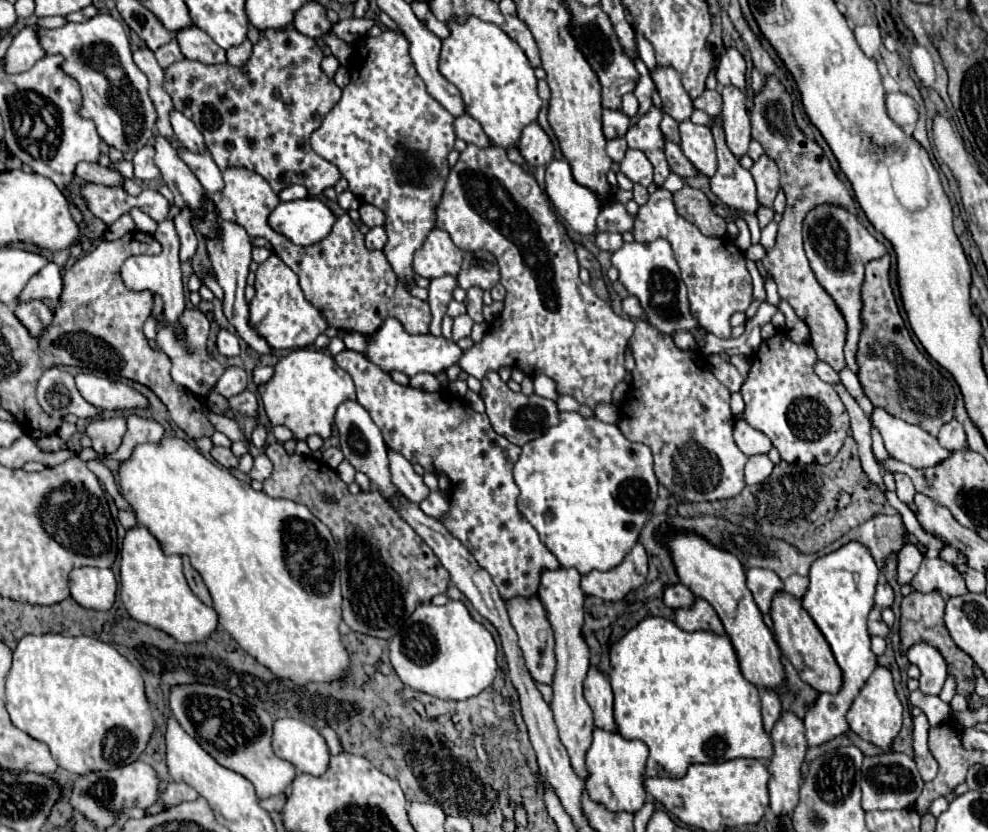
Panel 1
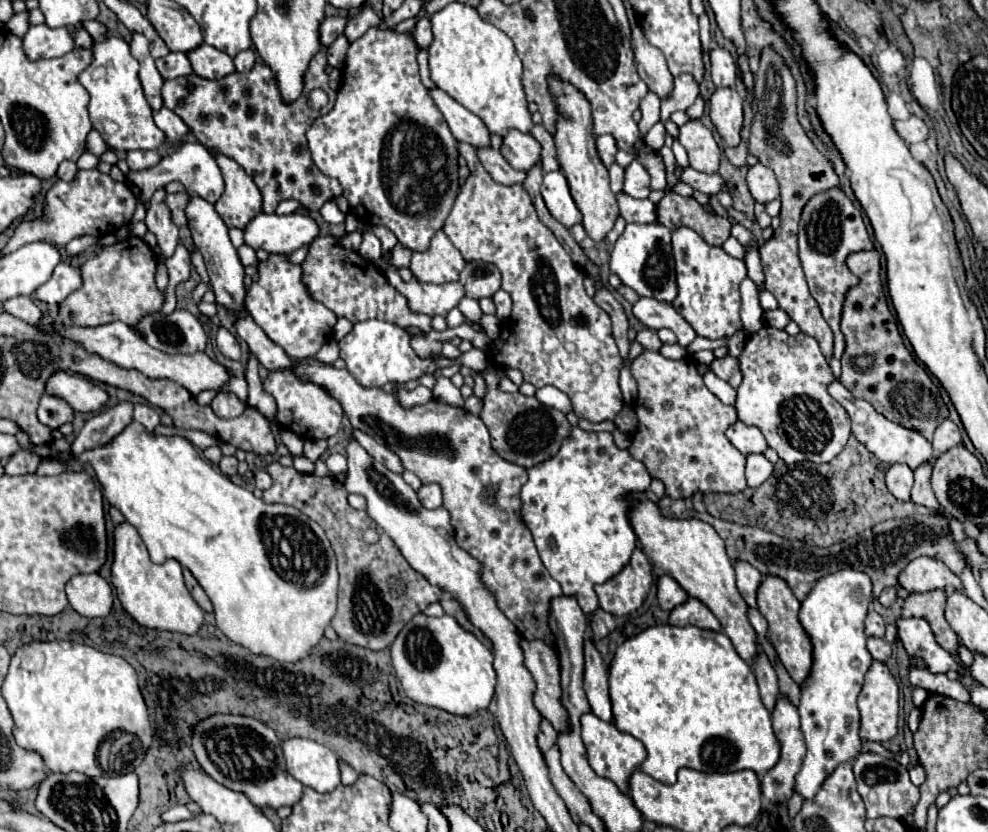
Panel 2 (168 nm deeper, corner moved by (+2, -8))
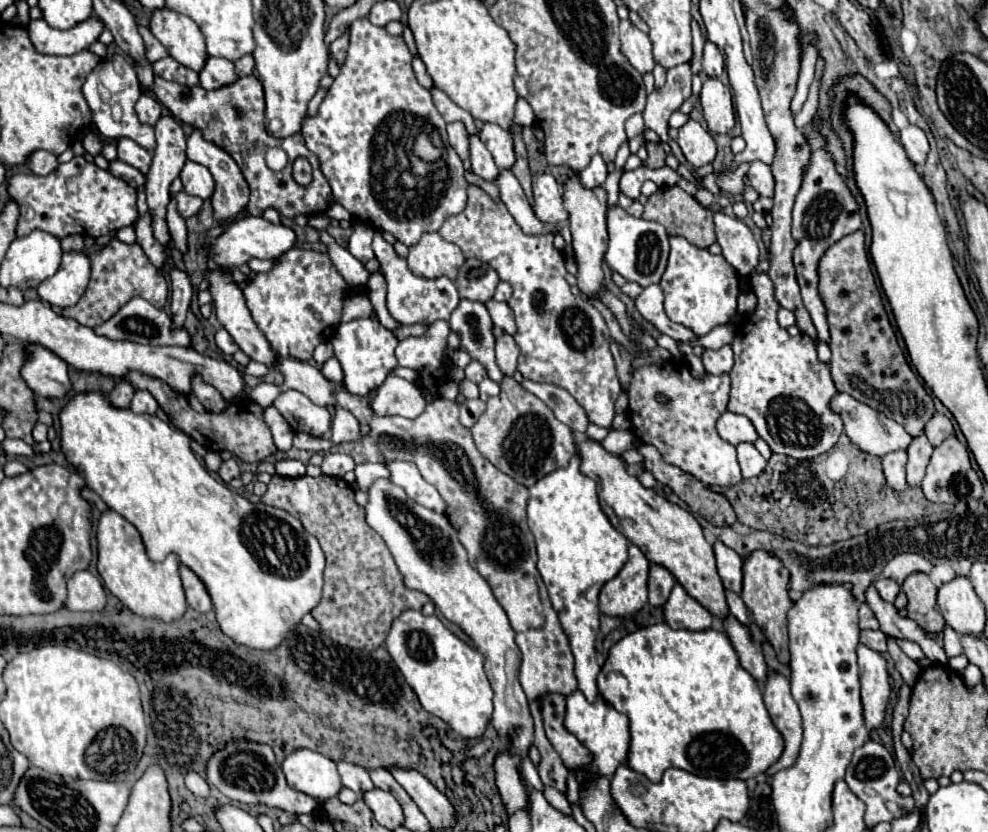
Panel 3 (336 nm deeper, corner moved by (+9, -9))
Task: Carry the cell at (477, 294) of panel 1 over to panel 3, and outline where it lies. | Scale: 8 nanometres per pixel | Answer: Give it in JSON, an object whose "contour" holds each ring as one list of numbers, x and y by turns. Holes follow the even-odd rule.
{"contour":[[490,299,486,303,488,311,490,311,490,317,494,321,496,327,502,327,508,335,514,335,516,333,516,323,514,323,514,313,512,309,508,307,508,303,500,303,500,301,494,301]]}

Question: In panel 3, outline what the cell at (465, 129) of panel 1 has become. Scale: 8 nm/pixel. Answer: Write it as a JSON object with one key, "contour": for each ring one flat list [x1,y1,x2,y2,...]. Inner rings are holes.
{"contour":[[504,169,502,171,502,177,498,177,496,181,498,189,500,189,500,199,502,203,508,207,510,215,516,219,516,223,520,225,520,229,526,233,526,235,546,235,546,233,558,233,558,227,556,225,550,225,550,223,542,223,536,215,534,215,534,209,532,205,528,203,524,191,522,191,522,185,520,181,512,175,512,171]]}

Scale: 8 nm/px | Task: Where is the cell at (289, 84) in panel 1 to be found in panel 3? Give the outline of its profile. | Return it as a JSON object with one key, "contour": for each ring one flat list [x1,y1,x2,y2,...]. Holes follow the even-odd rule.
{"contour":[[156,75,152,91,156,99,162,105,166,105,178,121,190,127,198,127,208,141,214,141,218,147,222,147,226,153,234,157,234,161,242,169,248,181,248,187,250,187,250,201,248,201,250,215,262,215,268,207,272,207,280,215,288,219,296,219,298,215,312,217,318,213,326,213,326,209,332,205,332,189,324,173,320,171,318,157,306,149,302,135,296,133,288,139,276,139,266,131,264,127,264,91,262,91,262,83,258,77,254,75,240,77,236,83,228,87,206,91,202,87,178,85,174,81,166,81],[270,147,282,147,284,151,288,151,288,165,282,171,268,169,264,155],[296,157,306,157,314,167,314,181,308,187,298,185,292,177,292,163]]}

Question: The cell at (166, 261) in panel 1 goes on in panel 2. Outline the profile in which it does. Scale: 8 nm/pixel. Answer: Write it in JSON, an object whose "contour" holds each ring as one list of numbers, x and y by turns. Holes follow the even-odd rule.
{"contour":[[157,190,151,198,151,206,147,210,145,216,145,224,147,228,157,236,157,246,159,246,159,262,165,262,165,258,173,256,177,242,179,242,179,234,177,234,177,226,173,224,167,206,163,204,165,198,165,190]]}

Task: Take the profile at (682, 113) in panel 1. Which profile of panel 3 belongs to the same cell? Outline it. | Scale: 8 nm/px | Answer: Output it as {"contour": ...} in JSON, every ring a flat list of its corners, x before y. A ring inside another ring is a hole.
{"contour":[[628,19,620,21,620,41,622,41,622,53,628,57,628,61,640,71,652,71,654,59,652,59,652,43,646,33,642,33,636,25,632,25]]}

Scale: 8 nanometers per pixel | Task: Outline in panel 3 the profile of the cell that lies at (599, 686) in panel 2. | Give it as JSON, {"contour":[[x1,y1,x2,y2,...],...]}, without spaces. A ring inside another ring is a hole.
{"contour":[[574,455,570,465,566,469,556,469,550,475,542,477,536,485,532,485,530,501,528,501,528,525,536,537,536,549,538,549,538,571,546,583,550,601,554,611,558,613,560,625,570,641,572,655,576,661,576,679,578,689,584,693,588,701,594,701,598,697,596,689,596,677,600,673,600,665,596,663,596,633,600,629,600,609,598,609,598,593,602,585,618,575,622,565,628,561,628,539,612,527,604,511,600,509,598,495,596,495,596,483,580,473,580,459]]}

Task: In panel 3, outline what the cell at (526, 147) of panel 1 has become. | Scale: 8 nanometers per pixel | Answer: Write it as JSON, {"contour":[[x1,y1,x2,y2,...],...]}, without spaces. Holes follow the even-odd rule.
{"contour":[[484,123,478,137,486,145,486,149,492,153,492,157,500,169,510,169,514,165,516,155,514,155,514,143,512,143,510,131,502,129,500,125,494,125,494,123]]}

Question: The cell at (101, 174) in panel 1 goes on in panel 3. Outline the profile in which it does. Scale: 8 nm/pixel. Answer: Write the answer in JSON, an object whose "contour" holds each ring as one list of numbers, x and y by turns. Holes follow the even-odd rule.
{"contour":[[34,151,26,159,26,167,34,175,48,175,48,173,52,173,58,167,58,161,56,161,56,155,52,155,48,151]]}

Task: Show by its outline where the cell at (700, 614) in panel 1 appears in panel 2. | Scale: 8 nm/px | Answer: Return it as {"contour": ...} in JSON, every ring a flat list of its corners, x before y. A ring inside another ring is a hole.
{"contour":[[689,598,685,604,675,608,669,616,669,624,671,626,689,626,691,624,691,626,697,626,703,630,713,630,713,632,721,630,721,624,713,616,713,612,695,598]]}

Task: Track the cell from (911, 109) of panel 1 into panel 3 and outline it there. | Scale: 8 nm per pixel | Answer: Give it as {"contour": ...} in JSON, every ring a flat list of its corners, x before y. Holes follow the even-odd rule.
{"contour":[[908,125,906,129,900,131,900,143,908,155,908,159,914,165,924,165,926,163,926,155,930,151,928,139,924,135,924,131,916,125]]}

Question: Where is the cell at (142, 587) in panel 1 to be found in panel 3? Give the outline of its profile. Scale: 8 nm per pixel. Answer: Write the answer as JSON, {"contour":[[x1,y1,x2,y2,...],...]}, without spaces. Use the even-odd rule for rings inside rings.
{"contour":[[106,509,100,515,96,539,98,539,96,567,104,585,110,589,112,595,116,595,128,609,132,609,142,617,158,617,162,621,174,621,182,617,182,613,186,611,186,599,178,575,180,561,174,553,170,553,160,563,148,559,138,529,112,509]]}

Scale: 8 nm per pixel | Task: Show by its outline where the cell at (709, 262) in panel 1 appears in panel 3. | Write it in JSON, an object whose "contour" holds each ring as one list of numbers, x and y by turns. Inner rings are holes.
{"contour":[[670,237,670,257,666,271,660,279,660,287,664,291,666,315,672,321,692,329,696,335,706,335,714,327,730,323,730,317,736,313,736,299,740,295,740,279,736,269,722,255,712,255,708,249,698,249,692,243,688,243,684,237]]}

